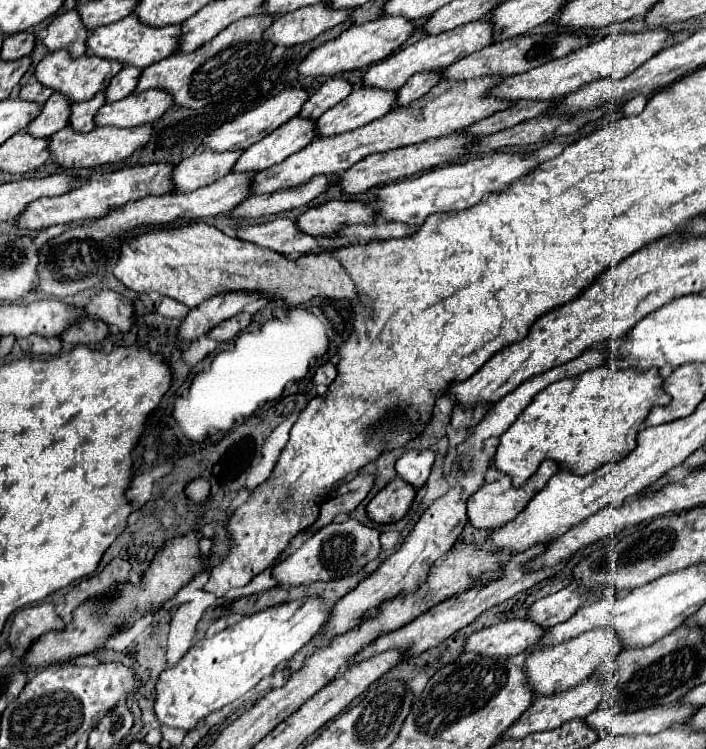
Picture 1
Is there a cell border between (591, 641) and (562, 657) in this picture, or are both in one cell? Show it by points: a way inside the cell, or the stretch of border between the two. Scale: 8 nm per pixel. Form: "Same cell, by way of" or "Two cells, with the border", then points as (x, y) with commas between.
Same cell, by way of (575, 653)

